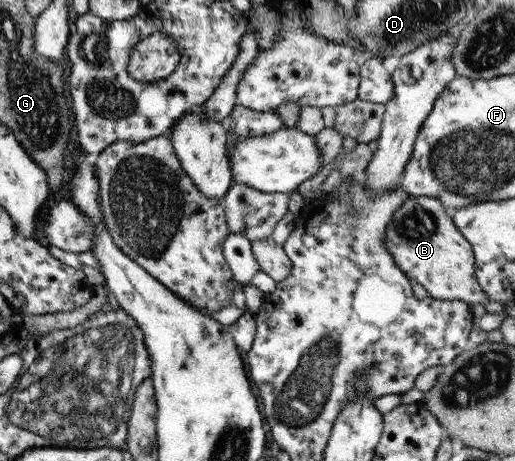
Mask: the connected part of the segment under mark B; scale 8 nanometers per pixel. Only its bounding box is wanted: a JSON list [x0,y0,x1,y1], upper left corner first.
[385,197,491,305]

